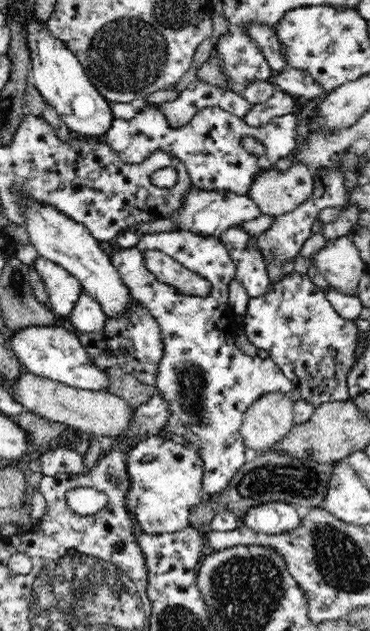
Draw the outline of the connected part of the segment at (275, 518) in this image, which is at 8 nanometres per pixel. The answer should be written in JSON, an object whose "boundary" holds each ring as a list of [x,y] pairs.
{"boundary":[[[267,502],[251,507],[240,522],[257,533],[275,535],[293,531],[301,525],[302,510],[283,502]]]}

